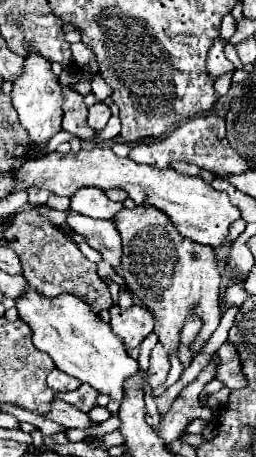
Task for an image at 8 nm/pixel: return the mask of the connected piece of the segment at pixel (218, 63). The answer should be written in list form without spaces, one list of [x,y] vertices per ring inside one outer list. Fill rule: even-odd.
[[[217,36],[215,42],[213,42],[213,46],[211,46],[211,50],[207,52],[207,70],[209,70],[211,76],[215,76],[215,78],[219,78],[221,74],[233,70],[233,64],[231,64],[231,62],[225,58],[225,54],[223,54],[225,44],[227,44],[227,40],[223,40],[221,36]]]

